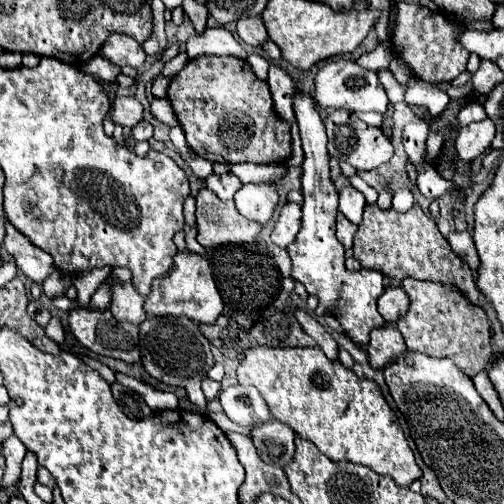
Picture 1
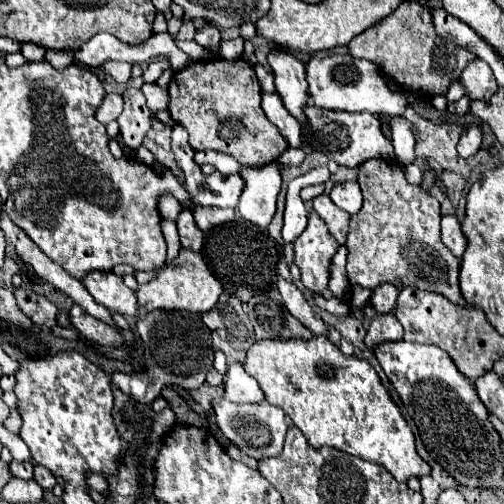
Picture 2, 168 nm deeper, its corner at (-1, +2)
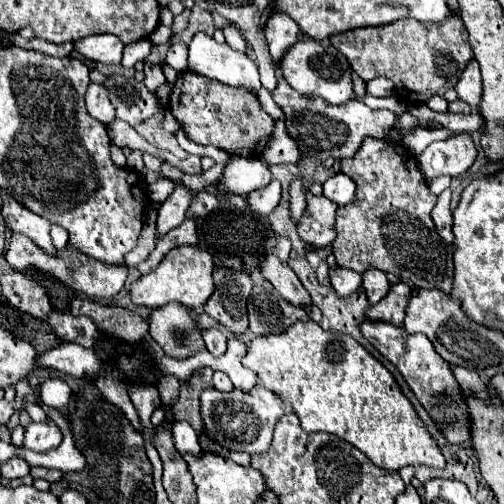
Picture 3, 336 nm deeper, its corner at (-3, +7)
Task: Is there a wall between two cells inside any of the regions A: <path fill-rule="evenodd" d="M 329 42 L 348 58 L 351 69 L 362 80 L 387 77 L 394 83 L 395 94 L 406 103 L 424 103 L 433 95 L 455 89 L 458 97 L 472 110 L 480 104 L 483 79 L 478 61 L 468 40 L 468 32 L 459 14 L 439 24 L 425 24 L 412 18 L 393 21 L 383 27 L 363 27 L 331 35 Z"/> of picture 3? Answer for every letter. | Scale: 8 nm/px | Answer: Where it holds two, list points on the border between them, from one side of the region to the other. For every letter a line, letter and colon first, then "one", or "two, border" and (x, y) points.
A: two, border (472, 58), (462, 70), (454, 87)

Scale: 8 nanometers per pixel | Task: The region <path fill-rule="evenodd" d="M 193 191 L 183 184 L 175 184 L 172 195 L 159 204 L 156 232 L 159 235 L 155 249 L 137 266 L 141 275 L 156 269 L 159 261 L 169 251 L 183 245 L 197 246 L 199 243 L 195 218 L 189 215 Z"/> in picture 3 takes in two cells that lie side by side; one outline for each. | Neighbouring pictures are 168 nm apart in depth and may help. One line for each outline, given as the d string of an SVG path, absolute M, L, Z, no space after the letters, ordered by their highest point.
M175 184L172 195L163 203L159 204L156 218L157 235L163 236L181 225L189 215L190 202L192 202L193 191L183 184Z
M188 215L187 219L183 221L181 225L174 227L174 229L168 231L166 235L158 237L155 243L155 249L151 251L148 258L142 263L139 263L137 267L141 275L146 275L156 269L157 265L159 265L159 261L172 249L183 245L197 246L198 243L199 239L195 218Z

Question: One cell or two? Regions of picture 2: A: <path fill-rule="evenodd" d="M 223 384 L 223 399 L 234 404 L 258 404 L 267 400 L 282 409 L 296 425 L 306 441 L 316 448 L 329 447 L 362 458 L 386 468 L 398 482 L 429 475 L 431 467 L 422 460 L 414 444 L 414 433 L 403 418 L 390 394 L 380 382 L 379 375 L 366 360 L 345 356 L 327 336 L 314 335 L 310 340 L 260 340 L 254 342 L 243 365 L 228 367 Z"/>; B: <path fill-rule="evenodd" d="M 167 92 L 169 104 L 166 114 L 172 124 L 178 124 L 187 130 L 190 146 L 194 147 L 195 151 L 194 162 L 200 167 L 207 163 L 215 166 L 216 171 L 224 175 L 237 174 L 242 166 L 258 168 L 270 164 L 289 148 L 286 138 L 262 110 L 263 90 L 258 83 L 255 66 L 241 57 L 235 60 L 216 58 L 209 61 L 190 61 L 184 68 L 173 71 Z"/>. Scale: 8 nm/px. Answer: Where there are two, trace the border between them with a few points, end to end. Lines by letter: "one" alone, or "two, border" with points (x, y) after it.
A: two, border (243, 365), (243, 368), (256, 380), (265, 398)
B: two, border (195, 151), (198, 149), (214, 149), (227, 153), (241, 166)

